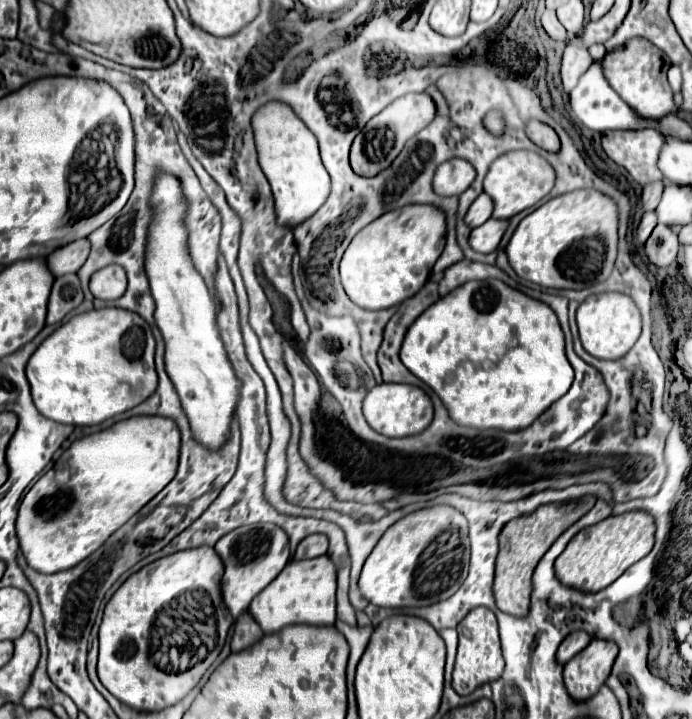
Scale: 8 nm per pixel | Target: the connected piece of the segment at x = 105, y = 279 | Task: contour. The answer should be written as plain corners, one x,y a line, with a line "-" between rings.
106,266
92,274
90,292
100,300
116,300
126,292
126,274
120,266

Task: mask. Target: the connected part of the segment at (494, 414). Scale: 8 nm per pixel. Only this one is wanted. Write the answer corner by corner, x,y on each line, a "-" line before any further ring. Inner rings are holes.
500,280
466,282
464,286
452,290
450,294
446,294
444,298
434,302
434,306
430,306
426,312
422,312
420,318
406,332
406,338
404,338
404,344
402,344
402,350
400,350
400,360
414,376
418,376
424,384
428,384
438,394
438,398
442,400
442,404
448,410
448,416
456,424
466,426
466,428
478,428
478,430
496,428
496,430
504,430
504,432
516,432
516,430
528,428
542,412
546,412
556,400
560,400
570,390
572,380
574,380
574,370
572,370
572,366
570,366
570,362
564,354
564,334
562,334
562,328
558,324
558,318
556,318
554,310
550,306
546,306
544,302
534,300
534,298
506,286

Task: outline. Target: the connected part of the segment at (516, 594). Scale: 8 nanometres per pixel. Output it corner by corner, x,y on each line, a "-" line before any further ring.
586,496
568,504
546,504
540,506
534,514
510,520
500,534
500,552
496,560
496,576
494,576
494,598
496,606
512,616
526,616
530,610
530,594
532,594
532,572
546,550
556,542
556,538
568,530
578,518
582,518
592,506
596,498

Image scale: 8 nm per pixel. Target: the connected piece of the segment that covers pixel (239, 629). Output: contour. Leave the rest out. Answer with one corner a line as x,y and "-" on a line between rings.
242,614
242,618
236,620
234,626
234,636
232,636
232,652
240,652
250,648
252,644
256,644
262,638
262,630
260,626
250,618
250,614

